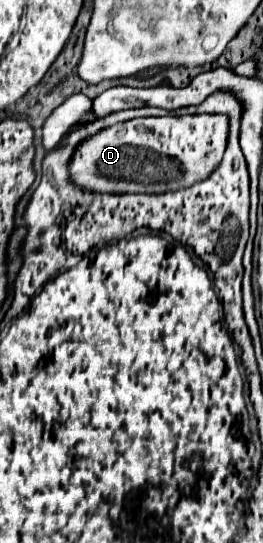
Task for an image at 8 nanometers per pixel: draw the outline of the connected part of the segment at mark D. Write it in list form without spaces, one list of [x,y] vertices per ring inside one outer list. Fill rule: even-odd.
[[[224,115],[142,117],[118,123],[86,139],[70,163],[70,179],[82,189],[100,193],[166,193],[206,179],[220,163],[228,137]],[[154,157],[168,157],[176,165],[158,165]]]

